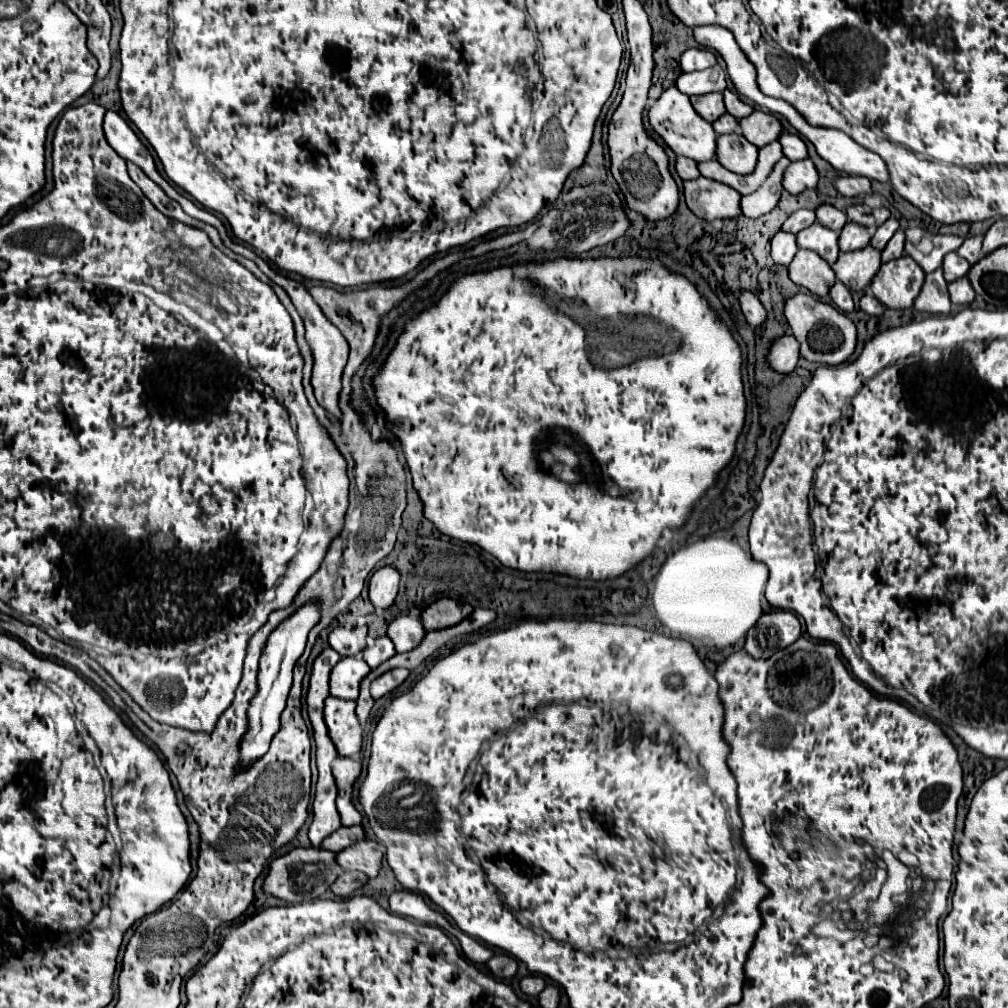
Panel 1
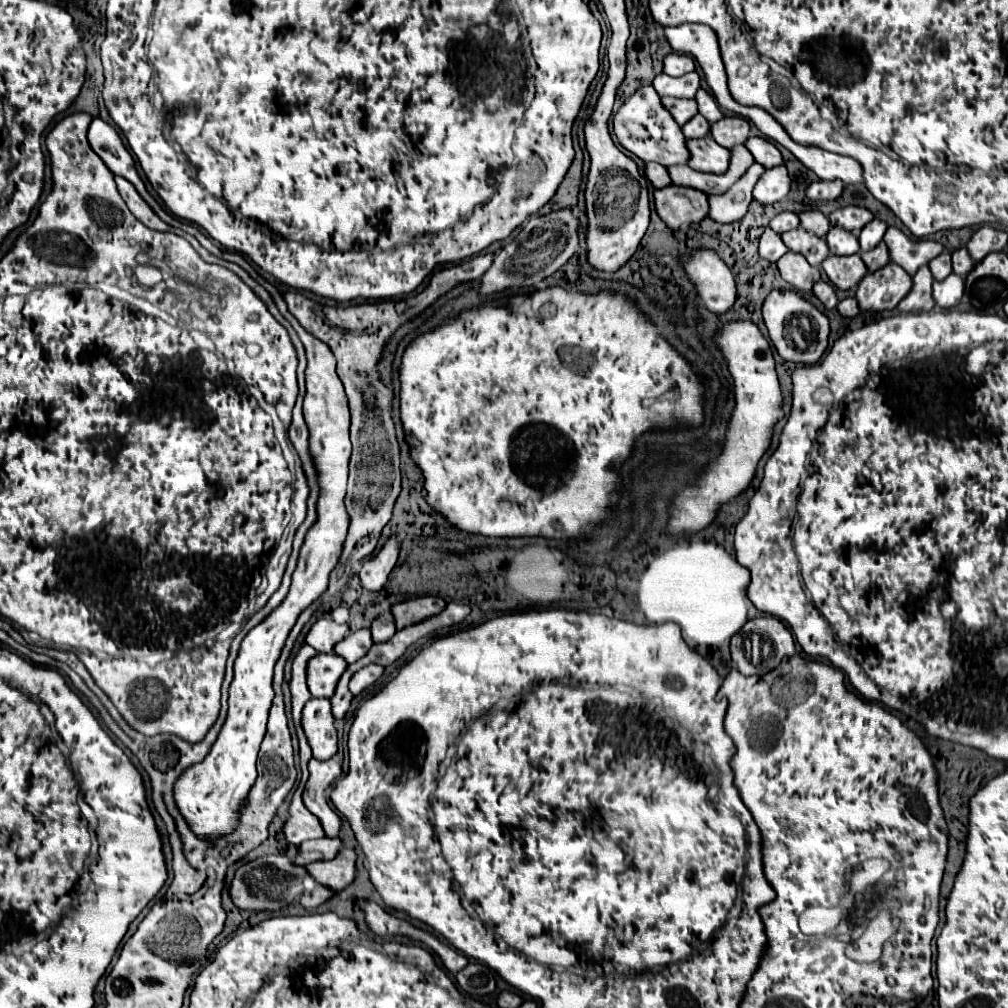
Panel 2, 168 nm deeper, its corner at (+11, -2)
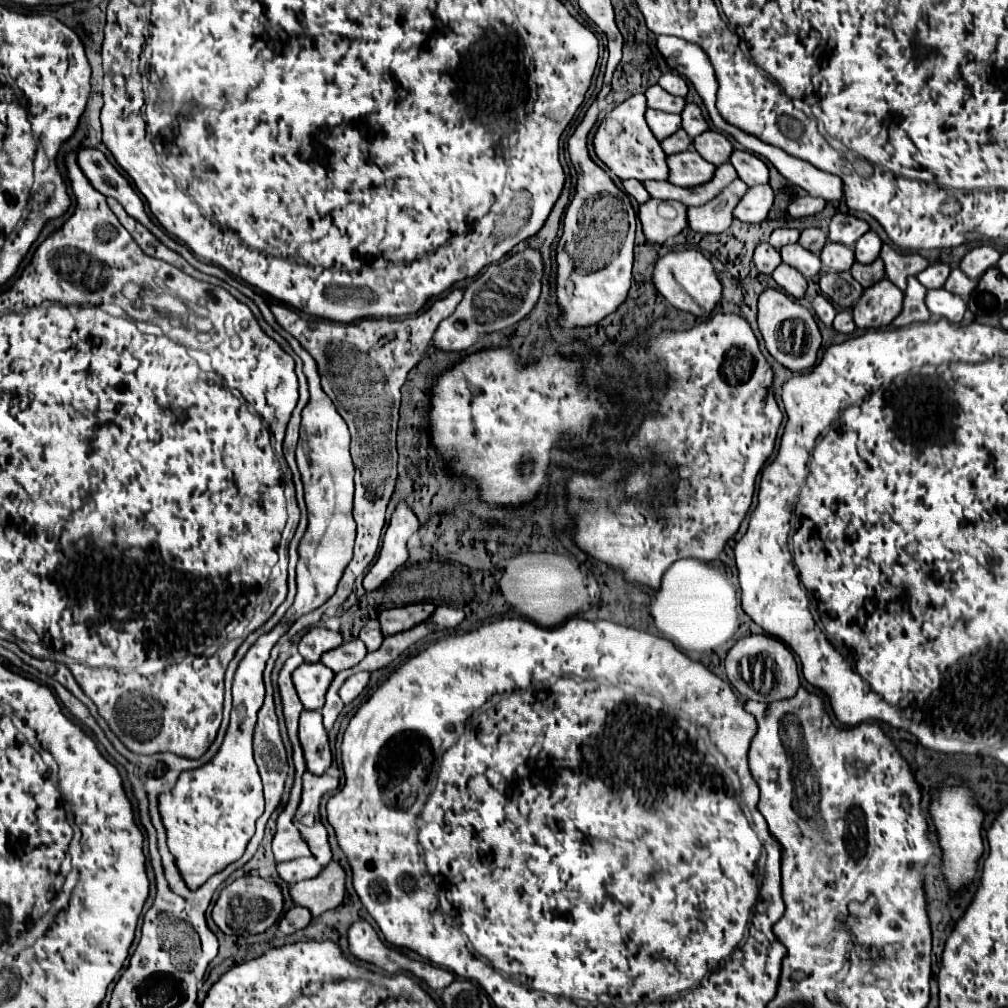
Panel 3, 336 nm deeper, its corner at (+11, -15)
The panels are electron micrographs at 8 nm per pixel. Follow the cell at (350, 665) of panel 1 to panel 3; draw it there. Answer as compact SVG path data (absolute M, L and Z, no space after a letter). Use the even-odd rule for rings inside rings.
M303 663L293 671L293 683L305 709L321 709L323 695L335 673L323 663Z

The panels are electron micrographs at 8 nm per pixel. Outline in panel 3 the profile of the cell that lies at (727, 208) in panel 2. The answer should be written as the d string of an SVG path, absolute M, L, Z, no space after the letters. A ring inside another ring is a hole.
M735 179L729 183L719 197L713 201L701 205L701 207L689 207L687 217L689 217L689 227L697 233L723 233L727 227L733 223L733 209L739 199L747 193L747 183L741 183L741 179Z

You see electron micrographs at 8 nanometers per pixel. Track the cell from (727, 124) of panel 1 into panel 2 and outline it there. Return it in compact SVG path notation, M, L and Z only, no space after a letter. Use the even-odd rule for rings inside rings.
M695 114L691 122L683 124L681 132L685 138L701 138L701 136L707 136L707 130L709 130L709 122L701 114Z

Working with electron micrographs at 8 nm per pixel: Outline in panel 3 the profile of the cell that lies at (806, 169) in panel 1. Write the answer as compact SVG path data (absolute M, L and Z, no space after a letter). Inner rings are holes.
M769 183L751 187L747 191L747 195L735 207L735 217L745 223L763 221L773 207L773 199L775 199L775 195L773 195L773 189Z

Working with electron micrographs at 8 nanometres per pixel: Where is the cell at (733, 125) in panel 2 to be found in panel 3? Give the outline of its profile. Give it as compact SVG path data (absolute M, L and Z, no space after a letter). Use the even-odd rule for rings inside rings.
M705 131L703 135L693 139L693 147L697 153L713 165L723 165L729 161L733 145L725 133L719 131Z

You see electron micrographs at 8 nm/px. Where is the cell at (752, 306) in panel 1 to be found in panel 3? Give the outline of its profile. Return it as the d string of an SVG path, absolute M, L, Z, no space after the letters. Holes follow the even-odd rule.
M693 249L687 251L671 251L665 257L661 257L655 265L655 273L653 273L653 283L657 287L657 291L661 291L661 295L677 309L681 311L689 311L701 319L707 319L713 309L721 303L723 297L723 285L711 265L711 261Z

